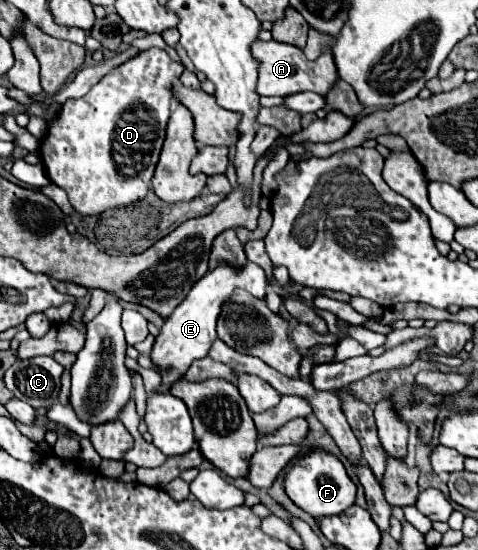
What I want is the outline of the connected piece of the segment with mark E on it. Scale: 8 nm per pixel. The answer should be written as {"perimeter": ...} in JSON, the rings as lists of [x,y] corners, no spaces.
{"perimeter":[[[247,261],[243,267],[233,267],[229,263],[219,263],[215,269],[207,271],[201,281],[197,281],[189,295],[183,299],[183,303],[165,319],[157,339],[155,339],[155,345],[153,345],[153,351],[151,351],[151,359],[157,367],[161,369],[171,369],[169,373],[161,373],[163,377],[163,385],[159,391],[169,391],[169,387],[187,371],[187,367],[195,361],[195,359],[201,359],[209,353],[213,341],[217,339],[215,337],[215,323],[219,319],[219,313],[221,313],[221,307],[225,301],[229,301],[229,297],[237,291],[237,289],[245,289],[247,293],[251,293],[253,297],[257,299],[263,299],[265,297],[265,287],[267,287],[267,277],[265,277],[265,271]]]}

